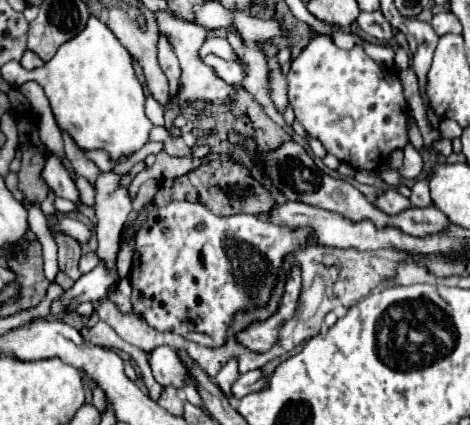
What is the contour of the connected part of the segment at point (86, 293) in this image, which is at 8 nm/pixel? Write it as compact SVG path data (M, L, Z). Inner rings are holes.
M99 262L91 272L81 274L79 280L69 290L65 290L61 298L51 302L51 310L47 316L31 318L31 322L35 322L35 320L47 320L47 322L63 320L69 312L75 312L79 304L97 302L97 300L105 298L107 292L111 290L111 286L117 284L117 280L119 280L117 268L107 268L105 262Z

